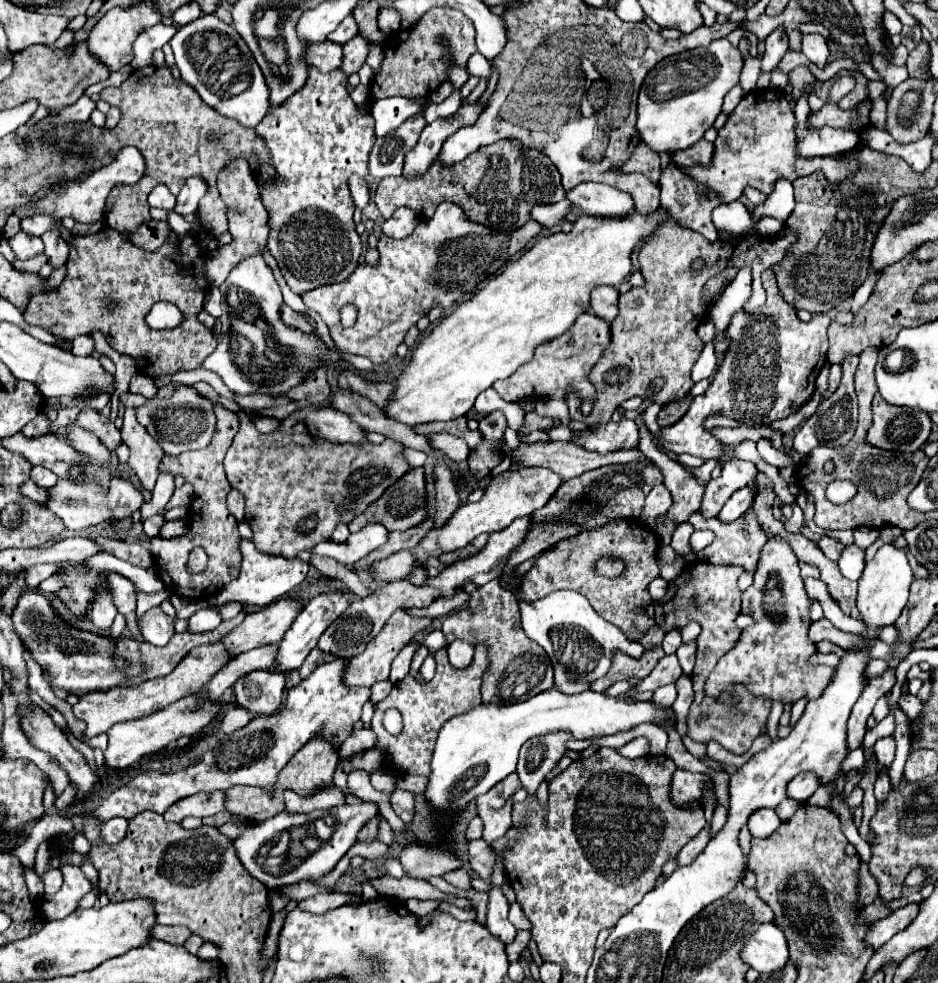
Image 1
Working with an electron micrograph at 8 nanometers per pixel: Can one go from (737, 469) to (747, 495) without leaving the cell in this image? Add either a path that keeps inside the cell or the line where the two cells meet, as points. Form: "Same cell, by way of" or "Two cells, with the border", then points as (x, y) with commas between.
Two cells, with the border (717, 517), (724, 504), (728, 502), (736, 490), (750, 487)

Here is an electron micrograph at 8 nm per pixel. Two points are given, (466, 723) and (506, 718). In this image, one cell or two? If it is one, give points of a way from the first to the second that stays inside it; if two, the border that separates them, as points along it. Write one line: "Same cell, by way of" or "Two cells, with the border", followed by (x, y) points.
Same cell, by way of (486, 723)

